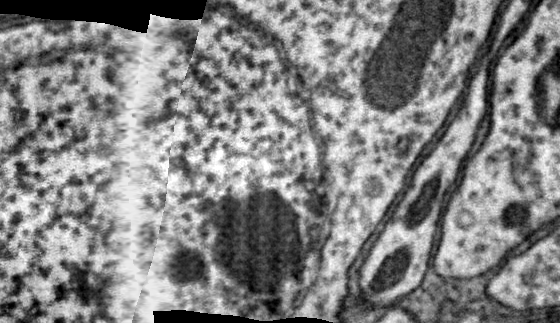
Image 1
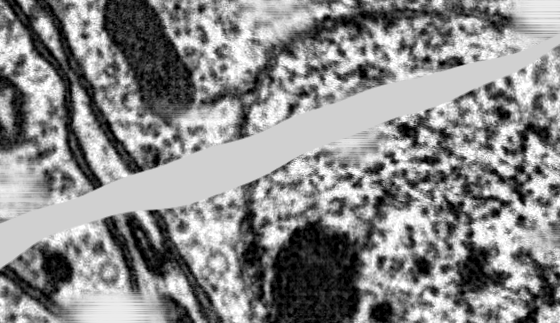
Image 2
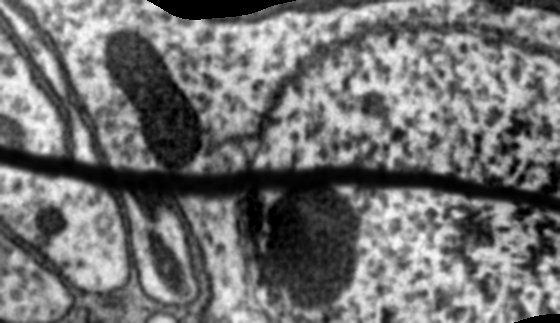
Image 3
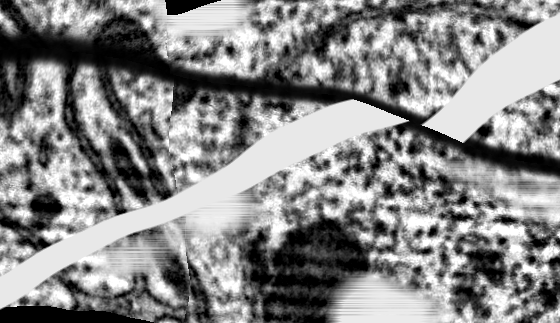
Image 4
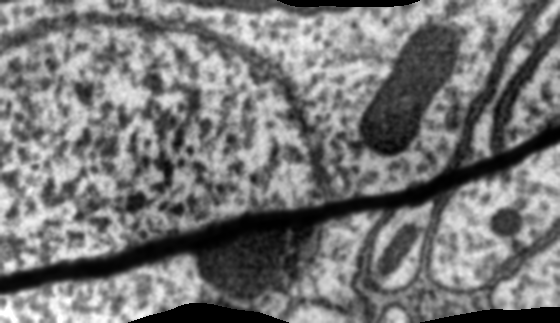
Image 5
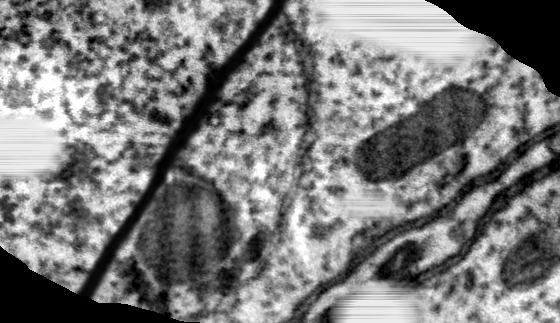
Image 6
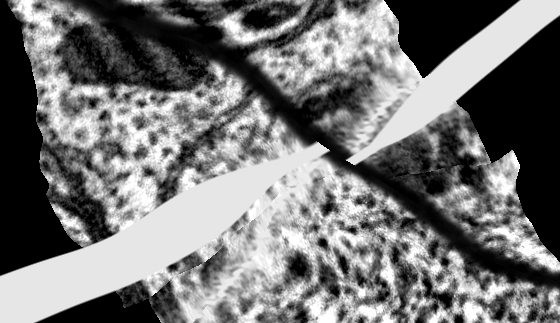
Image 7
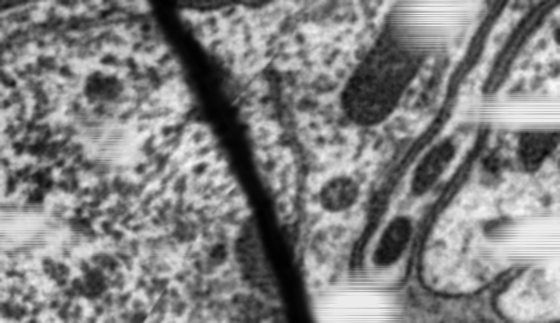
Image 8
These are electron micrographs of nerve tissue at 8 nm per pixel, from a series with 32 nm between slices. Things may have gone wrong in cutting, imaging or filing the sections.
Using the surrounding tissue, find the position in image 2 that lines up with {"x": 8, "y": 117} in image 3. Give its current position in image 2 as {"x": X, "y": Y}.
{"x": 7, "y": 80}

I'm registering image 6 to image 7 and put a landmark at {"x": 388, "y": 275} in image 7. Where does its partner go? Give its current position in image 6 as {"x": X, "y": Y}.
{"x": 167, "y": 103}

